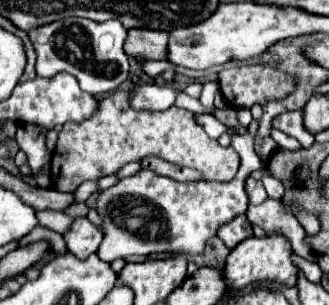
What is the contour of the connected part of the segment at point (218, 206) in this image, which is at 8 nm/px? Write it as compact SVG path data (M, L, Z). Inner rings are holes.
M252 120L244 136L233 135L231 146L236 152L244 152L244 162L238 174L230 182L176 182L158 176L152 170L140 170L136 176L122 178L110 190L98 194L98 216L104 220L106 236L98 248L98 256L104 262L114 262L128 256L148 254L200 254L206 242L218 232L218 228L230 222L236 214L244 214L248 208L248 196L244 194L244 180L250 172L261 171L268 197L280 200L284 195L283 184L260 162L254 152L254 138L259 121Z

